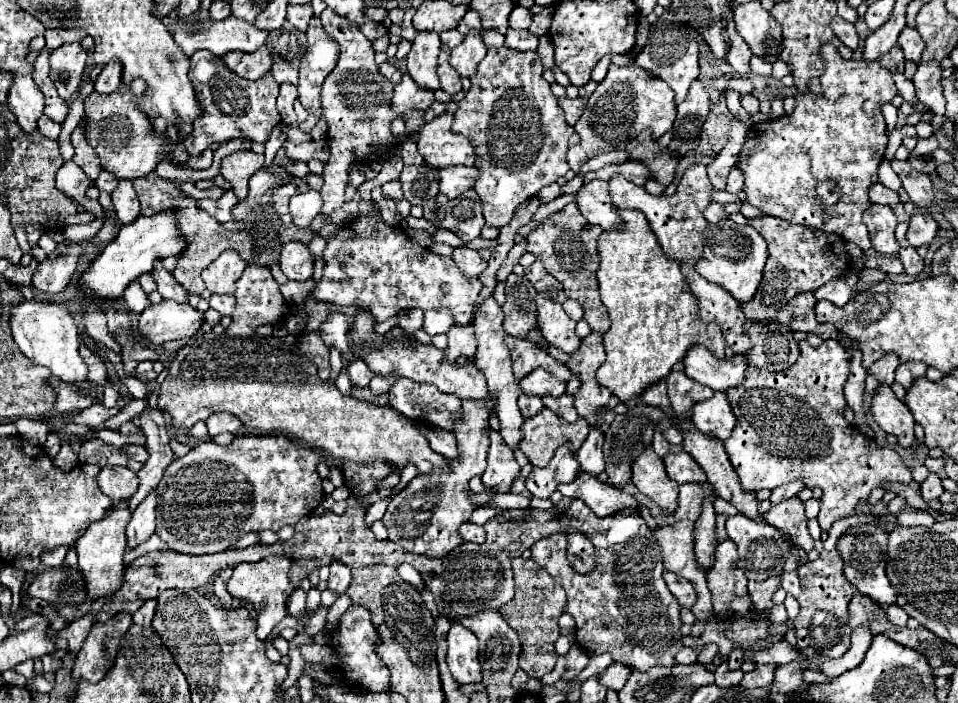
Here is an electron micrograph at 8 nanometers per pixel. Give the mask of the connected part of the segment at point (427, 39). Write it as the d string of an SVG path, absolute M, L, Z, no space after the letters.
M419 32L411 52L407 54L407 74L427 90L440 89L437 75L437 56L441 52L441 40L435 32Z

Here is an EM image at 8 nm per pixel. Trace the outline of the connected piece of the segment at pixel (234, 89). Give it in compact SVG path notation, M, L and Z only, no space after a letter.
M197 50L191 56L189 78L197 90L195 94L203 108L201 118L193 122L191 136L187 136L185 140L185 148L191 156L201 156L211 144L215 142L221 144L233 138L265 144L273 128L281 122L281 116L275 108L279 84L273 80L271 72L267 72L263 78L255 82L243 80L235 72L231 72L219 56L213 56L211 52L205 50Z

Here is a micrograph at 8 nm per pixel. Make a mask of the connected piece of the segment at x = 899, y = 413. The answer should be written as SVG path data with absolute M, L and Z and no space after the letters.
M883 384L877 390L877 394L873 396L871 412L877 420L877 424L881 426L881 430L897 436L897 444L901 448L913 446L913 442L915 442L915 434L913 434L915 420L913 420L909 408L901 400L897 400L897 396L893 394L893 390L889 386Z

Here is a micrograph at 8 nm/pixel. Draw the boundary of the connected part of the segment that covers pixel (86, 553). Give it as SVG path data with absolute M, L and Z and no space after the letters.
M127 500L117 502L107 518L91 524L83 536L75 542L75 550L79 556L79 564L77 570L81 572L85 584L87 584L87 600L97 600L103 596L111 596L113 592L119 590L119 584L123 582L123 554L127 548L127 540L125 540L125 526L127 520L131 520L131 512L127 508Z

